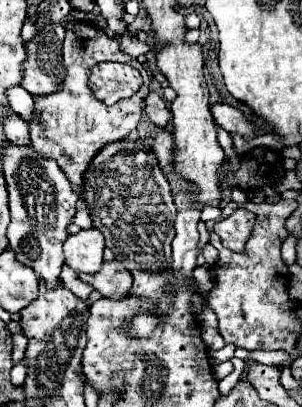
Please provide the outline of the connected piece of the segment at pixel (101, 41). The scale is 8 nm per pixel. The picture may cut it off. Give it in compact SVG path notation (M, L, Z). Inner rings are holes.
M71 21L67 27L65 43L63 43L63 59L67 67L67 77L61 83L57 93L35 97L35 109L41 121L47 123L47 129L41 129L37 121L29 123L31 129L31 145L39 155L45 155L45 159L57 161L57 165L63 169L63 173L69 177L73 189L77 195L81 195L81 179L85 171L89 169L89 163L93 157L113 141L121 141L127 137L129 131L133 131L141 119L143 111L143 99L149 93L149 73L143 69L141 63L137 63L135 57L123 53L119 49L117 39L109 39L101 29L97 29L91 23ZM101 61L119 61L135 67L143 75L143 85L139 93L135 93L131 99L121 99L115 105L107 107L105 103L97 101L93 97L93 91L87 85L89 69Z

